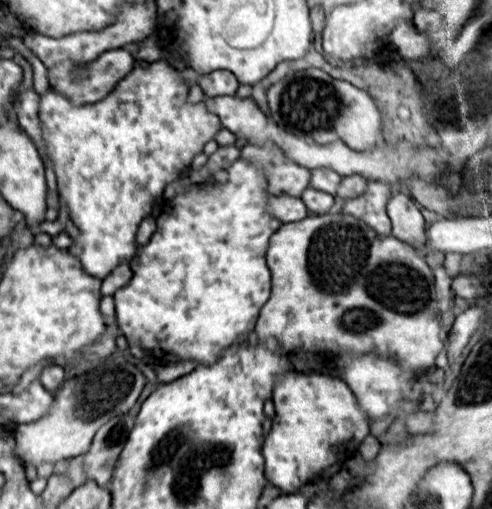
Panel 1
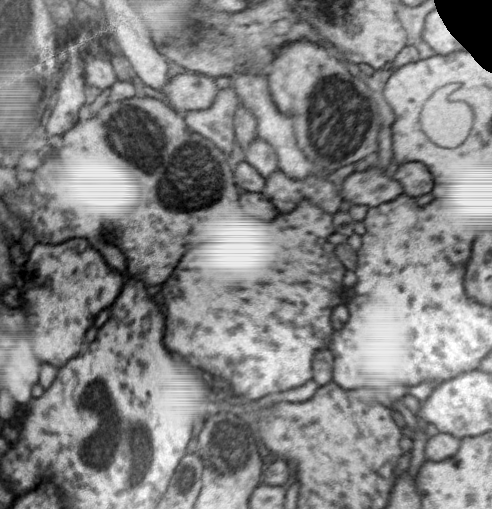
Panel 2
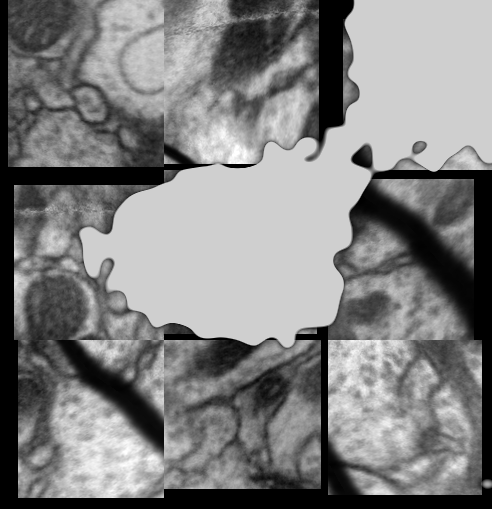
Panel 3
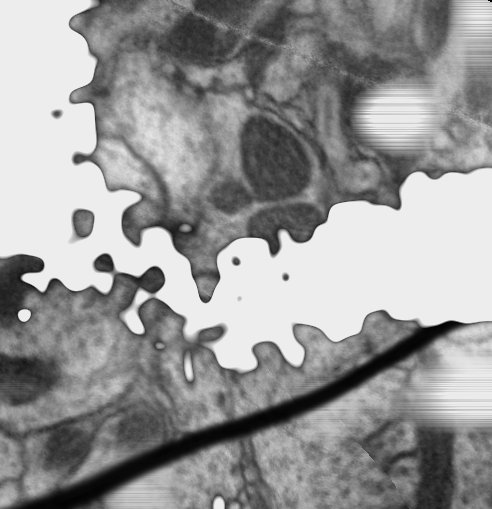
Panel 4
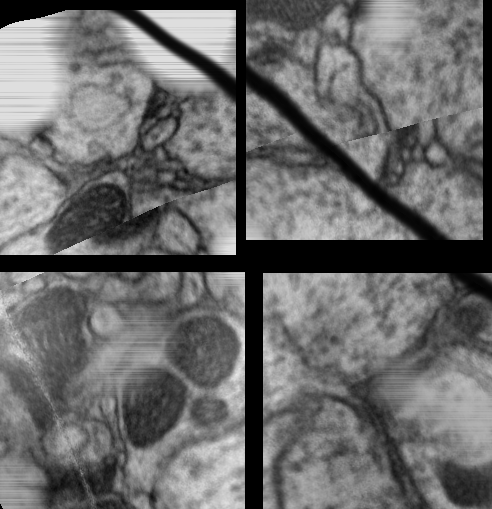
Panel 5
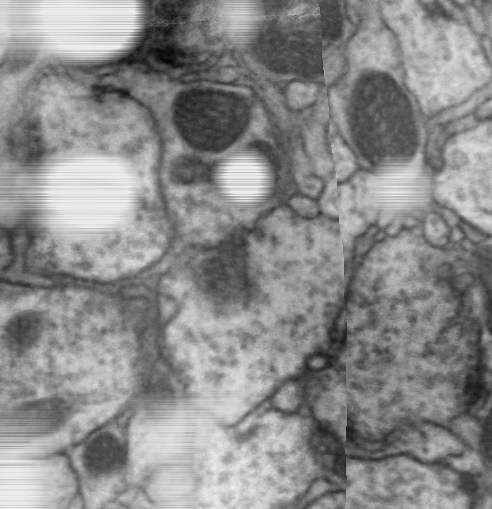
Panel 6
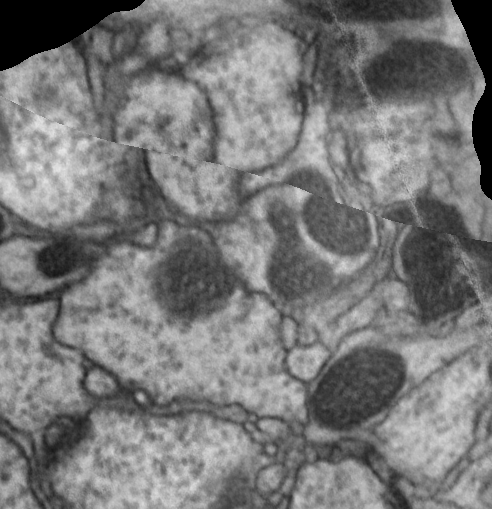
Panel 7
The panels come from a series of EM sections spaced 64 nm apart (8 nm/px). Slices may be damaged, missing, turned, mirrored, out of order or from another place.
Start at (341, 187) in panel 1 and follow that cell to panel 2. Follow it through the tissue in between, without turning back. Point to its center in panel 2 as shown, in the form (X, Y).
(246, 132)

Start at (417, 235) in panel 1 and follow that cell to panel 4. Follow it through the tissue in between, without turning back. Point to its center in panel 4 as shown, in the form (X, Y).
(364, 177)

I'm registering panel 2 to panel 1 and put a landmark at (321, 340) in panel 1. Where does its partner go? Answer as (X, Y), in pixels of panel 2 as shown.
(123, 232)

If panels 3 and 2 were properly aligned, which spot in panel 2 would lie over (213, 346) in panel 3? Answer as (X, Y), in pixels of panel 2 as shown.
(123, 473)

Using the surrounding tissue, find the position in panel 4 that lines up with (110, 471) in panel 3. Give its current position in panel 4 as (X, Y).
(175, 488)

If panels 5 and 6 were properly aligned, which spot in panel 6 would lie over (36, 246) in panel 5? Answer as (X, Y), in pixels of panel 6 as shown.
(380, 64)

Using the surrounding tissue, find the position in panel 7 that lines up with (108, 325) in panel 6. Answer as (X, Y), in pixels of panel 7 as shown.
(108, 186)

